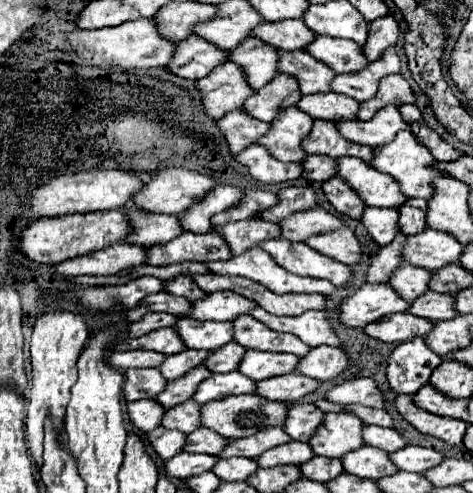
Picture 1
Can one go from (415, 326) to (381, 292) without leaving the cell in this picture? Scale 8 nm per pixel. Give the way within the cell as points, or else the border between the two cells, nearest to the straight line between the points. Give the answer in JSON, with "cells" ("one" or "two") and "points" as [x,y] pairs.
{"cells":"two","points":[[363,328],[371,322],[383,319],[386,315],[409,312]]}

